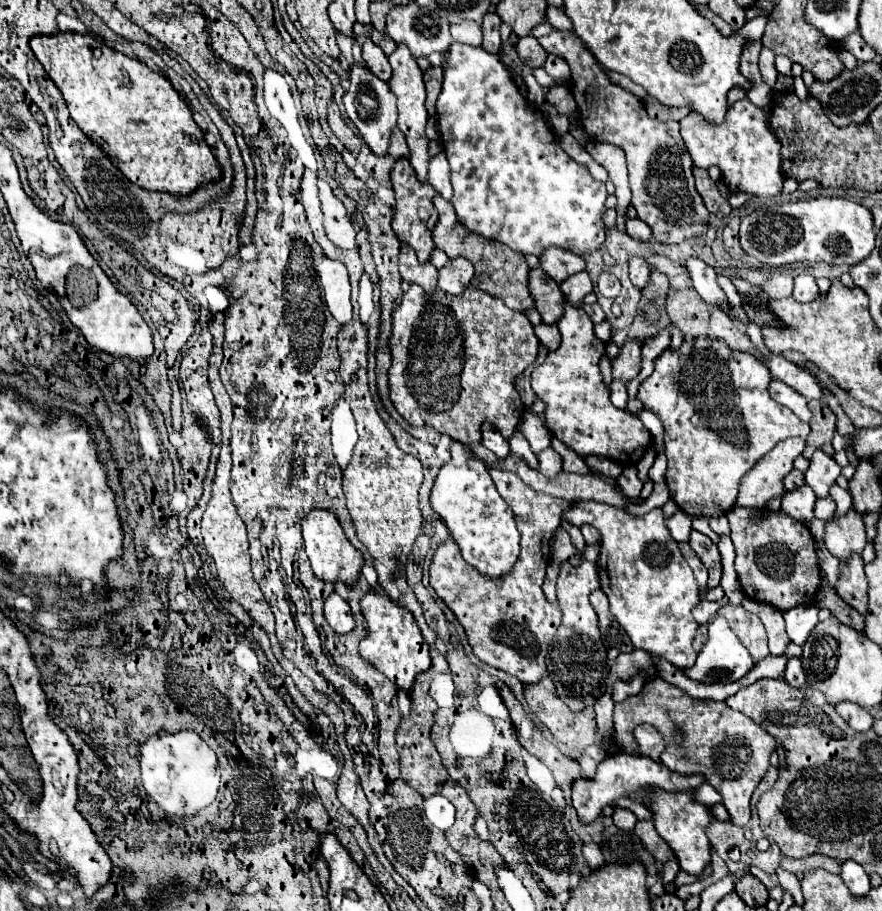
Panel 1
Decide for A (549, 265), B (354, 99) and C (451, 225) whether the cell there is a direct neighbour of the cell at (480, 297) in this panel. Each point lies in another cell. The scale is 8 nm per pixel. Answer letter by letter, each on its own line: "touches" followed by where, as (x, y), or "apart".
A: apart
B: apart
C: touches (497, 298)

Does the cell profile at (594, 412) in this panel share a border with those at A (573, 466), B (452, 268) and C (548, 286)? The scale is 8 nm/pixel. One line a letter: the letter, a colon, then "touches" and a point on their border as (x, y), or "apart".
A: touches (564, 444)
B: apart
C: touches (562, 314)

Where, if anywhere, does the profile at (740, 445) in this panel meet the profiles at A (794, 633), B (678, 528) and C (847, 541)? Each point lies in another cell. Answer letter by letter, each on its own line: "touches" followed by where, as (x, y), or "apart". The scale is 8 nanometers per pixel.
A: apart
B: touches (686, 513)
C: apart

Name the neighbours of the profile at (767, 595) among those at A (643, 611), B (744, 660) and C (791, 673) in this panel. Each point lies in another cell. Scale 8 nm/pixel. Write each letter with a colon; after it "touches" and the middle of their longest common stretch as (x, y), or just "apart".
A: apart
B: apart
C: apart

